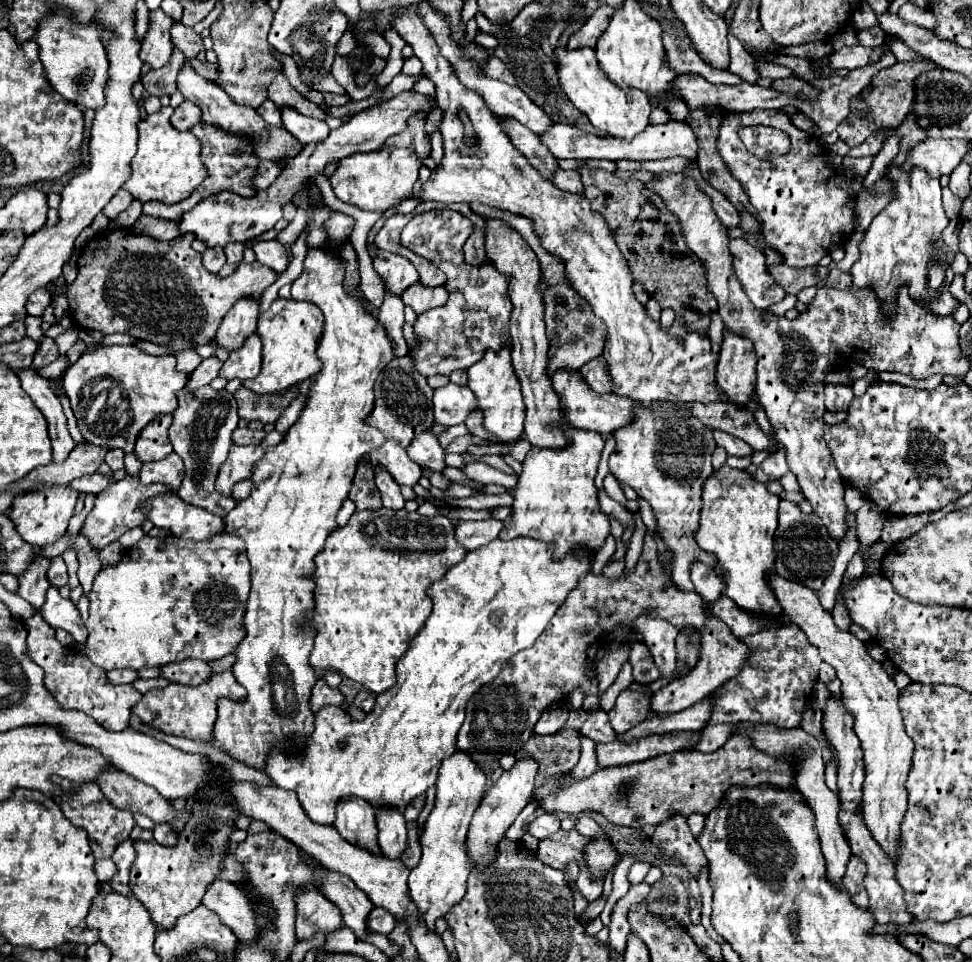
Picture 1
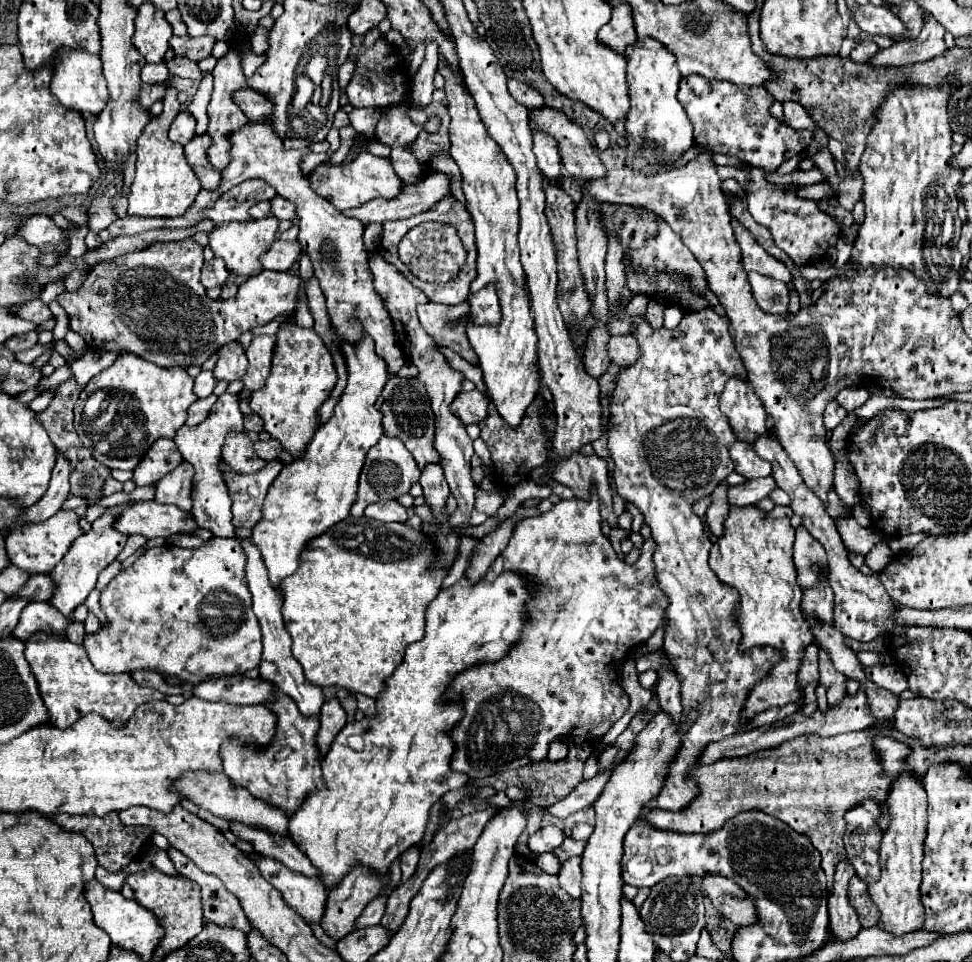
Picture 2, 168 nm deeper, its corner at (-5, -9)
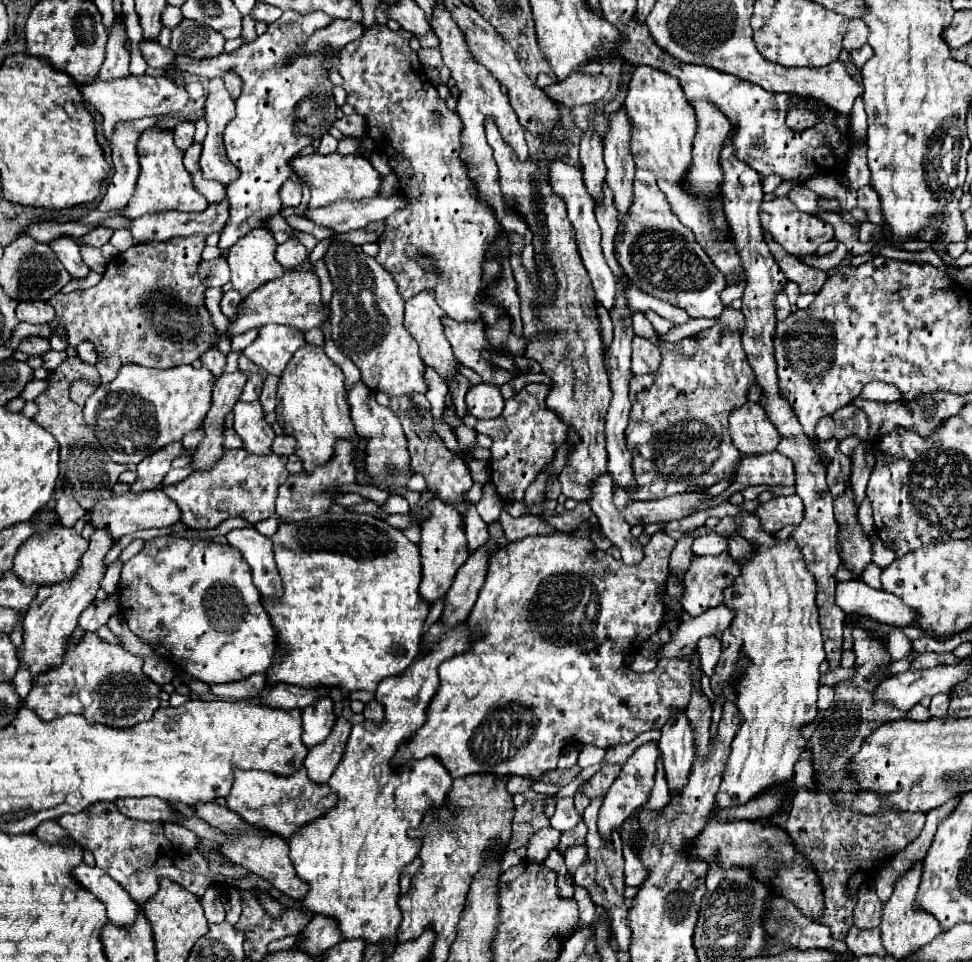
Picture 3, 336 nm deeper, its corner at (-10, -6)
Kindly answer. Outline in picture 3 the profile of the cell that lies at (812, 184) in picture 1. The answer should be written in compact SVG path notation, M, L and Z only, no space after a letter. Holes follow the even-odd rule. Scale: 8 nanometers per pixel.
M776 198L776 200L770 200L770 202L762 202L762 206L760 206L760 222L762 222L762 228L768 230L772 234L772 238L788 254L794 254L794 256L814 254L816 248L822 242L828 242L828 240L834 238L834 228L830 224L826 224L824 220L820 220L814 214L800 212L788 198Z

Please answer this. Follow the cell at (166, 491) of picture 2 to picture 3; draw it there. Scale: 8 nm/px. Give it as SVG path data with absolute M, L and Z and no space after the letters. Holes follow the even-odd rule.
M226 450L224 456L210 468L210 470L196 470L192 472L186 480L166 486L164 492L178 504L180 512L182 512L182 522L190 528L214 528L220 522L240 516L250 524L256 524L260 520L266 520L274 514L274 498L276 498L276 490L286 482L288 478L288 470L286 470L286 456L276 456L276 454L268 454L268 456L250 456L244 454L244 450Z

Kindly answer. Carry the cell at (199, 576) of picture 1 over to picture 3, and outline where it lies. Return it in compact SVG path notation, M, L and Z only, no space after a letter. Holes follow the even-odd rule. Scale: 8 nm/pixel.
M160 536L146 542L140 554L122 566L120 610L130 630L154 652L202 682L236 682L256 672L266 672L274 658L274 628L256 590L250 566L238 550L204 540Z

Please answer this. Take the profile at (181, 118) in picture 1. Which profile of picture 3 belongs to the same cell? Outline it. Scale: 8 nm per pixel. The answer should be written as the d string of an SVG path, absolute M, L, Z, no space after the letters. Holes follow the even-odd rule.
M178 122L174 128L174 142L180 150L186 150L194 142L194 122Z

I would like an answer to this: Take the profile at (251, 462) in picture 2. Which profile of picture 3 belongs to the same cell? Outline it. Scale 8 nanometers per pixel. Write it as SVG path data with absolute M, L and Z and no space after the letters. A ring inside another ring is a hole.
M238 402L234 406L234 430L244 442L244 452L266 456L274 440L272 426L264 420L260 402Z

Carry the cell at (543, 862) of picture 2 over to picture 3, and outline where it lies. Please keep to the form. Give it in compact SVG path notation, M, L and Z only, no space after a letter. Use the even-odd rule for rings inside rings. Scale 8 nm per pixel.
M574 884L574 894L579 907L579 920L576 928L574 928L574 932L578 932L590 926L594 921L596 905L591 900L588 890L582 888L582 886L578 886L578 884Z

